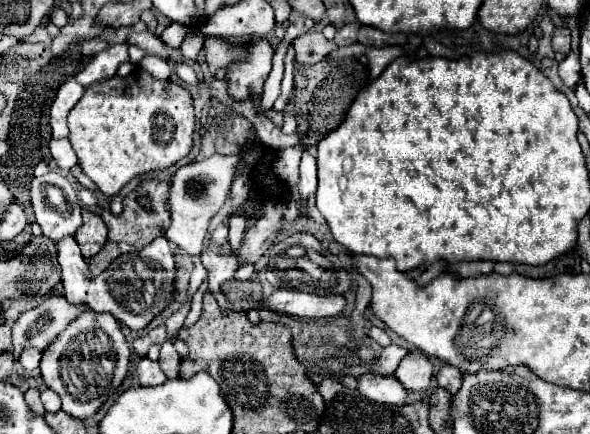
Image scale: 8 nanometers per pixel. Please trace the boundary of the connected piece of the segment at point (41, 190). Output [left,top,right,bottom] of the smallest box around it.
[30,171,82,241]

